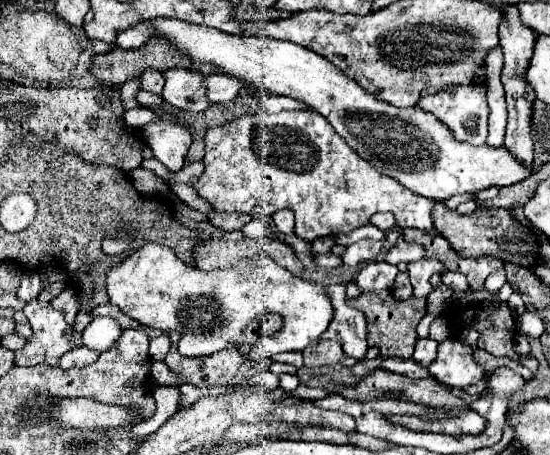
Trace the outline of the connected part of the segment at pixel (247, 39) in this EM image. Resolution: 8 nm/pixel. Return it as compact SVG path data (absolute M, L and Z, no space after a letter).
M158 18L152 22L158 34L174 42L190 58L214 64L226 74L257 89L290 96L320 112L362 160L370 162L384 176L398 180L408 190L430 200L444 202L456 194L476 194L490 186L510 186L532 172L524 170L524 166L520 166L520 162L516 162L516 158L512 158L504 148L492 148L486 144L474 146L456 140L444 122L420 106L396 108L390 102L372 98L364 88L360 88L360 84L328 62L328 58L304 46L268 36L232 36L216 28L170 18Z

